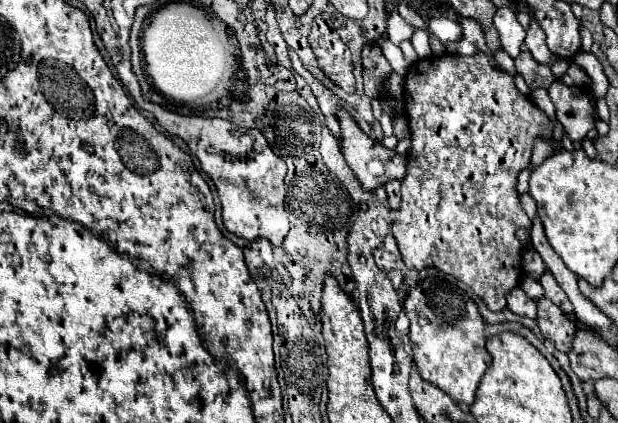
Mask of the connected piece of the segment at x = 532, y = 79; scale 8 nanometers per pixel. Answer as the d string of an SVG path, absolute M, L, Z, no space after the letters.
M521 53L521 55L515 59L515 67L517 67L517 73L525 79L525 83L529 85L531 91L535 91L535 89L539 89L539 87L547 89L547 87L555 81L551 69L549 69L547 65L537 63L537 61L531 57L531 53Z

